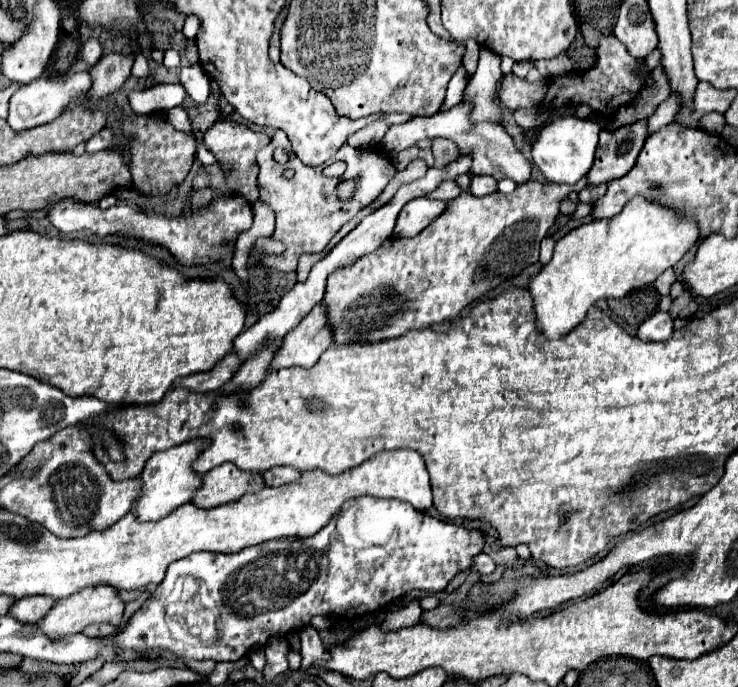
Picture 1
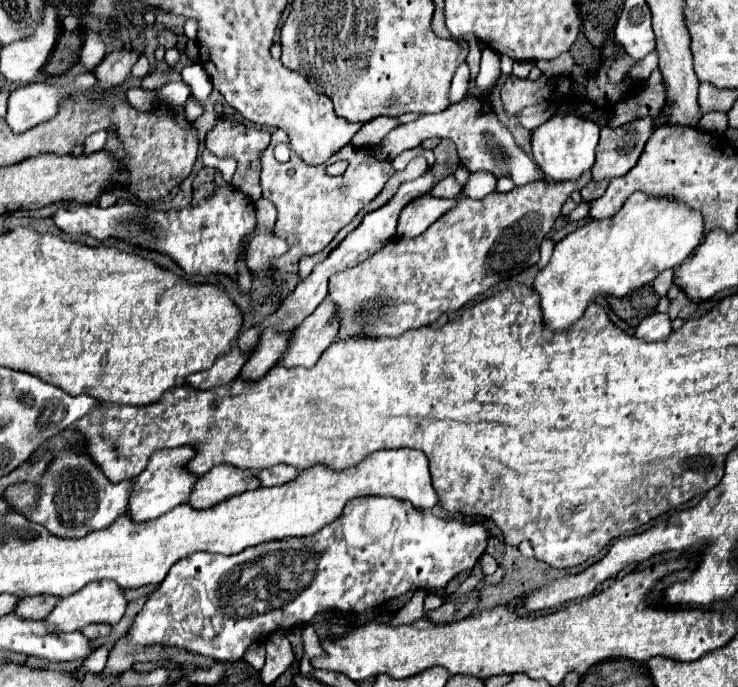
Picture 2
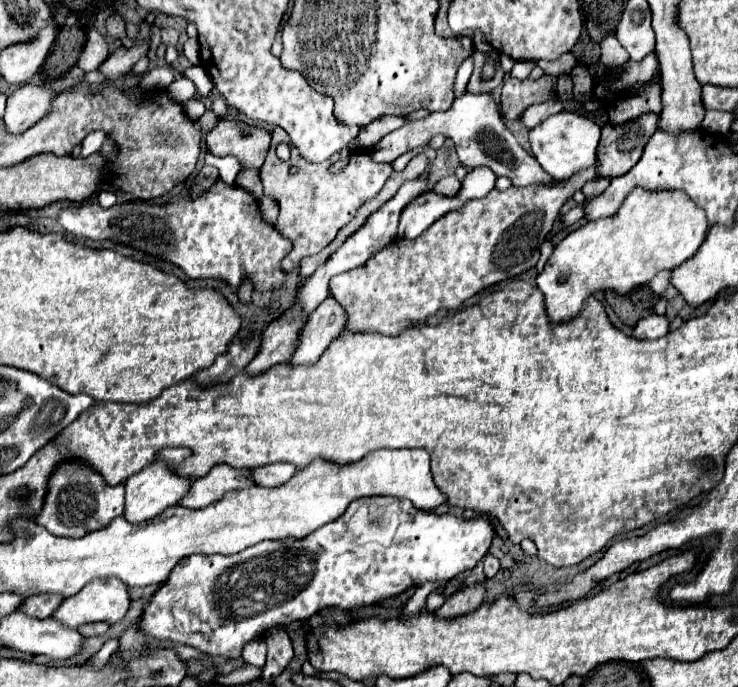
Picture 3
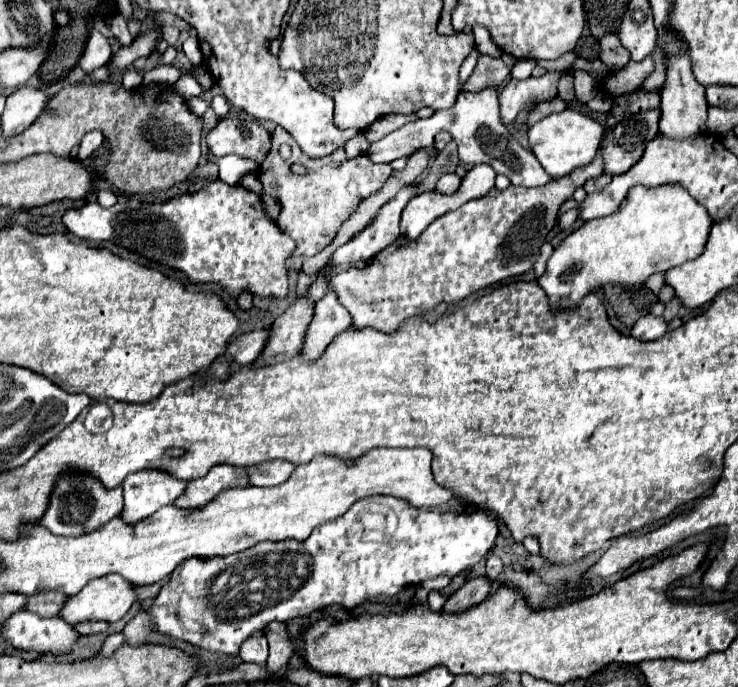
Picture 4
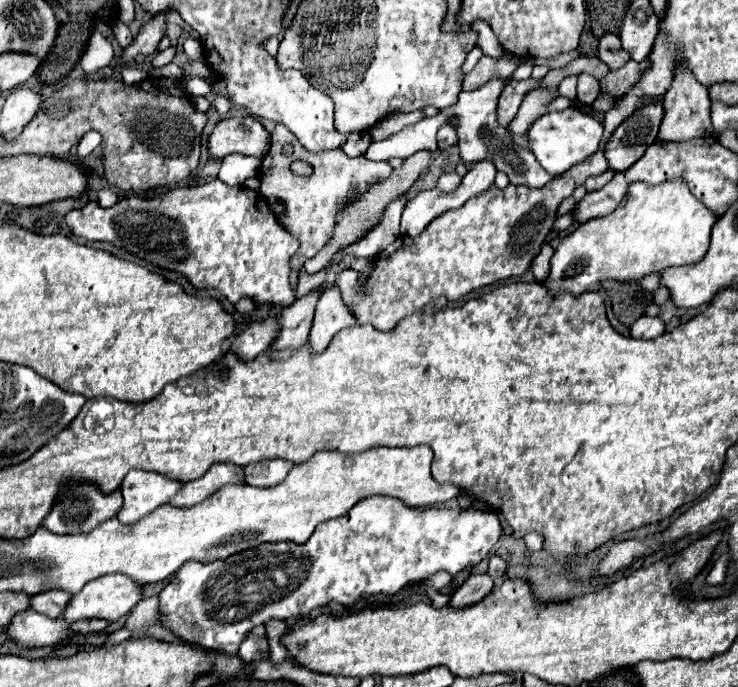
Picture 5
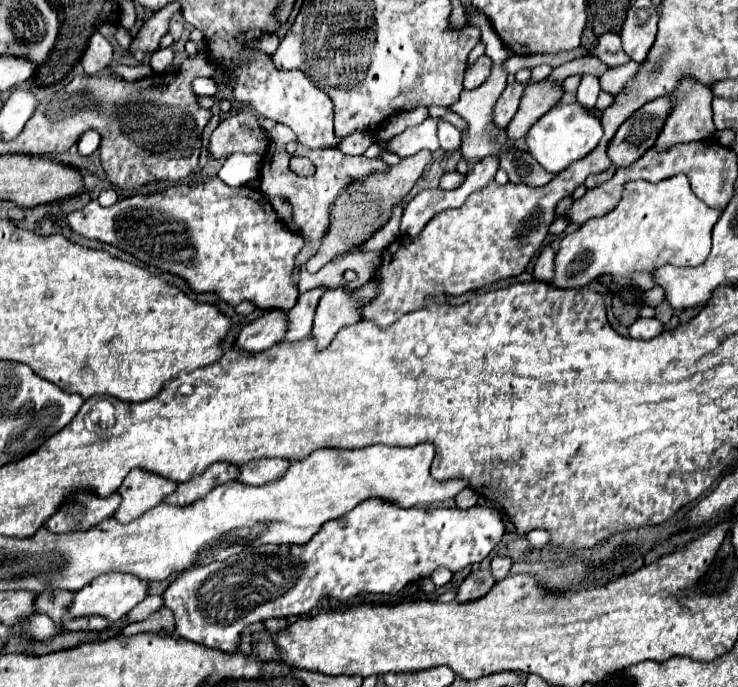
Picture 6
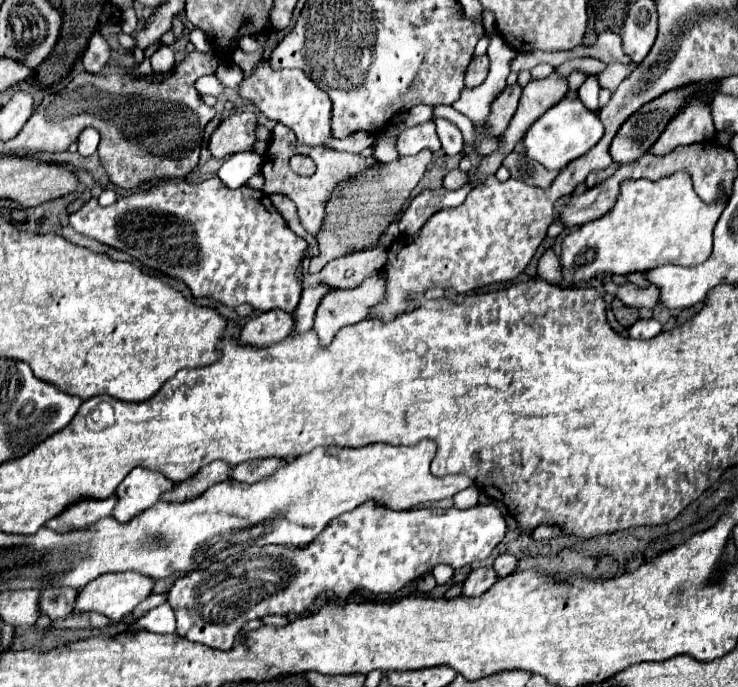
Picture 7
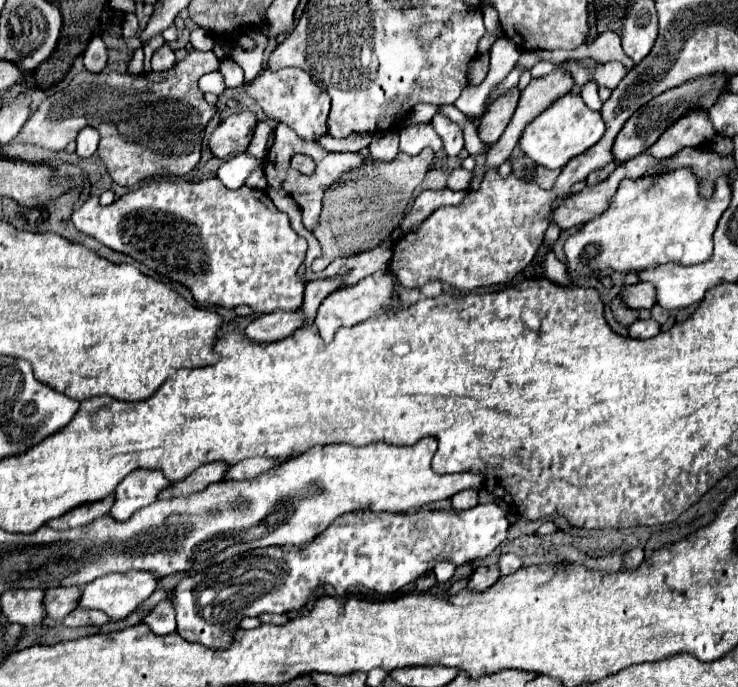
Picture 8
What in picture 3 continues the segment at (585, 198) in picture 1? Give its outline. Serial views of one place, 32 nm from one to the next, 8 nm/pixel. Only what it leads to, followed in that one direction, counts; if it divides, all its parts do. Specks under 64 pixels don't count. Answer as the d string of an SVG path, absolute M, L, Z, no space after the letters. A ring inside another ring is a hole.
M594 178L588 184L584 184L582 190L584 190L586 198L592 198L596 194L602 194L608 188L608 184L610 184L610 178Z

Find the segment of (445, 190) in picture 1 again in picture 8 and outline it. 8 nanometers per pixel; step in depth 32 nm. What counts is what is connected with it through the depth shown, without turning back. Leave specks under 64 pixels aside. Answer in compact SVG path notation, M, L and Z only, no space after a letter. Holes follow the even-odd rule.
M456 168L450 178L448 178L448 188L450 190L464 190L464 188L472 188L474 182L474 172L472 170L464 170L464 168Z

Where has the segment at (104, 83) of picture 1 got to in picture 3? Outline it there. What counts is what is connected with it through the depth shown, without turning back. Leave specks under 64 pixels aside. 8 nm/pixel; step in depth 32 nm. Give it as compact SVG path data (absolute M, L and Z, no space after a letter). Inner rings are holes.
M148 38L142 40L140 44L130 46L130 48L124 48L122 46L122 48L118 48L116 52L112 52L108 56L108 60L100 66L100 70L106 74L108 82L114 82L118 78L124 78L132 70L134 62L138 62L142 56L148 54L148 48L150 48L150 40Z

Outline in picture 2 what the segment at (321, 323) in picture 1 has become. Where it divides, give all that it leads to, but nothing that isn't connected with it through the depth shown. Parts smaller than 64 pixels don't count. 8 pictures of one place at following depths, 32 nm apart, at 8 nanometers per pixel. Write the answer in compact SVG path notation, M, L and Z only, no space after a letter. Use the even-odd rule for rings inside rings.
M324 300L296 330L280 366L314 366L322 352L338 338L338 308L332 300Z

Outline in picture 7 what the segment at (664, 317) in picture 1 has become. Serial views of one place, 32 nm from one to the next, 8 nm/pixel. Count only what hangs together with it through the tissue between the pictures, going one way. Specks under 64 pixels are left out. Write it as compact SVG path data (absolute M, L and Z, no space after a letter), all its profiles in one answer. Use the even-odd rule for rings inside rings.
M654 318L638 320L628 330L630 330L630 338L654 338L656 334L662 332L662 324L656 322Z

